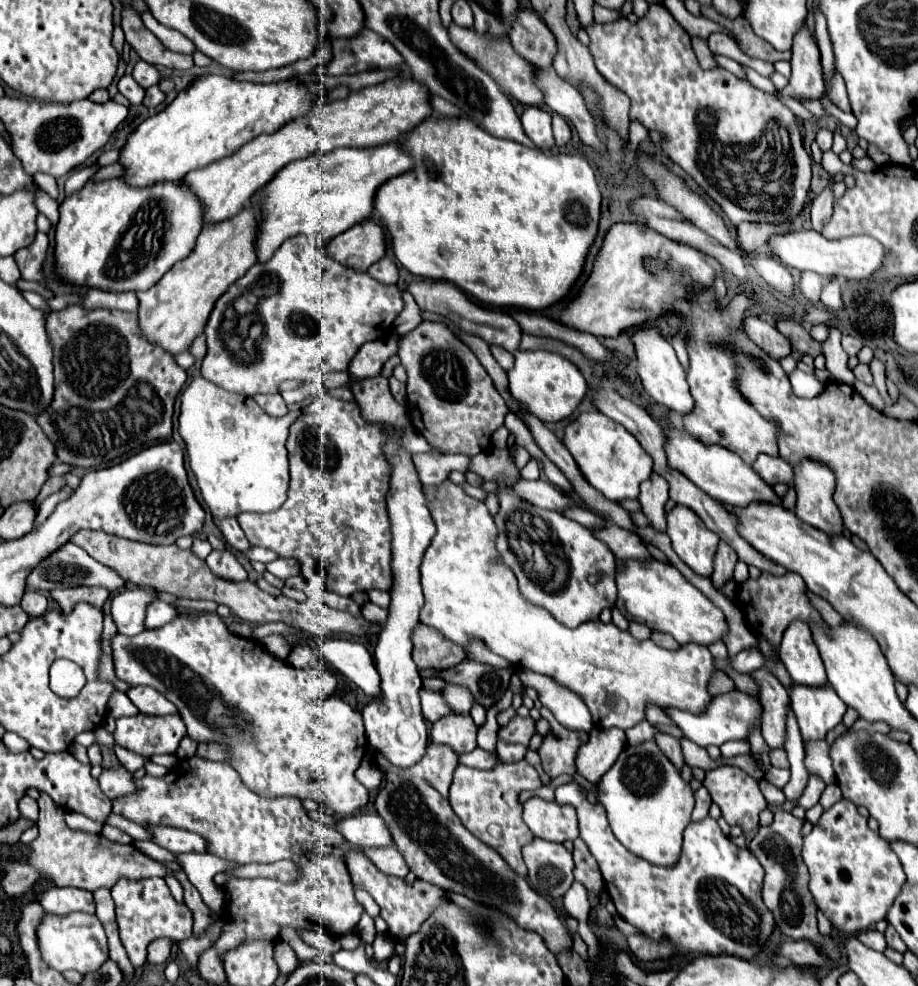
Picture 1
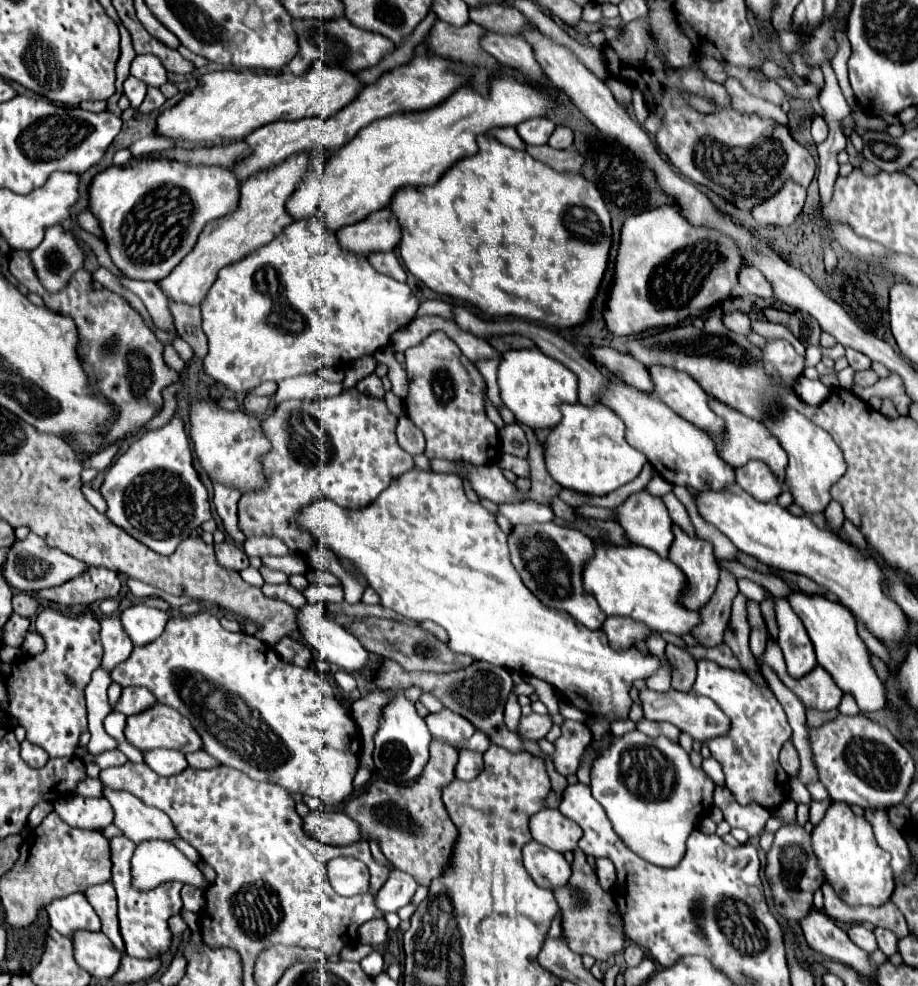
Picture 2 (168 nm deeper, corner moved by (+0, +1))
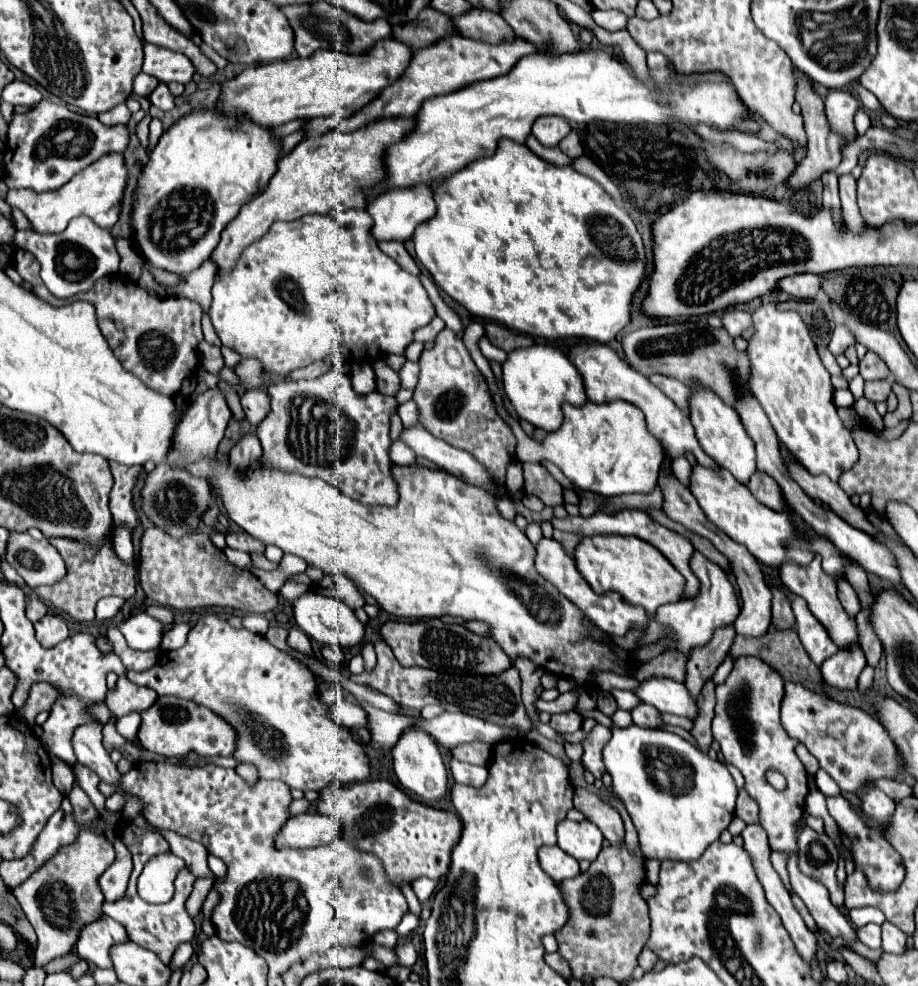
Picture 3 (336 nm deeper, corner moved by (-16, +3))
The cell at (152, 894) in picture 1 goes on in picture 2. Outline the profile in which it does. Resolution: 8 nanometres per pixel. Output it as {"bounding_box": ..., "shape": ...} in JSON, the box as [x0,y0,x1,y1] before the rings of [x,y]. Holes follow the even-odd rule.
{"bounding_box":[110,836,182,958],"shape":[[[114,836],[110,838],[110,848],[112,848],[112,884],[118,894],[118,920],[120,920],[120,932],[126,942],[126,954],[132,958],[158,958],[170,948],[170,930],[168,930],[168,920],[170,916],[178,914],[182,908],[180,900],[180,890],[182,884],[178,881],[164,882],[156,886],[156,890],[148,890],[148,902],[144,902],[144,896],[132,886],[132,855],[136,844],[124,836]]]}

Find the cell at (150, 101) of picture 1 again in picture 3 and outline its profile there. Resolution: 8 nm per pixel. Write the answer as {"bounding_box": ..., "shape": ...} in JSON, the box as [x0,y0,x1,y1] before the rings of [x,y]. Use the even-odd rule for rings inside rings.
{"bounding_box":[150,82,174,110],"shape":[[[162,82],[150,94],[150,102],[152,102],[152,106],[156,106],[160,110],[172,110],[174,108],[174,96],[168,92],[166,84],[162,84]]]}

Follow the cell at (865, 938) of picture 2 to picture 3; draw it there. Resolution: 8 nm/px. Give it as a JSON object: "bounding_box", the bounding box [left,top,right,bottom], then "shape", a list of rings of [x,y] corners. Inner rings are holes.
{"bounding_box":[856,924,880,950],"shape":[[[866,924],[866,926],[858,928],[856,934],[858,934],[858,940],[864,942],[868,948],[872,948],[872,950],[880,948],[880,926],[878,924]]]}

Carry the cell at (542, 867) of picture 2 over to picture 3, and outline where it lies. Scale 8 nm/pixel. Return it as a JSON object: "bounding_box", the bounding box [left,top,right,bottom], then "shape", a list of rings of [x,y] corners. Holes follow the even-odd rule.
{"bounding_box":[540,846,580,882],"shape":[[[542,846],[540,852],[540,864],[542,870],[554,880],[554,882],[562,882],[568,878],[576,878],[580,874],[578,862],[572,860],[566,852],[562,852],[558,846]]]}

